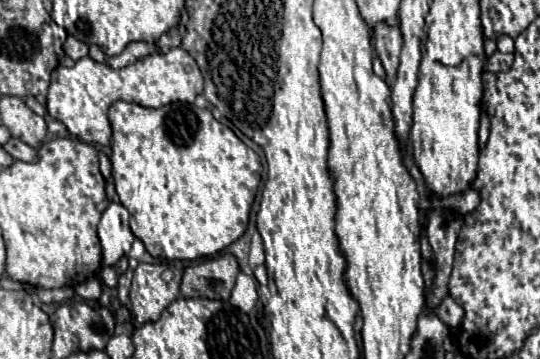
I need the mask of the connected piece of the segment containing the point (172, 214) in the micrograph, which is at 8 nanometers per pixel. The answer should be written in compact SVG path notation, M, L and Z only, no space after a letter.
M113 102L109 122L113 128L111 166L115 190L131 214L131 232L145 244L153 258L195 260L214 256L245 232L249 210L261 182L259 156L233 130L217 122L207 108L199 108L197 112L193 104L175 102L153 110L129 102Z

